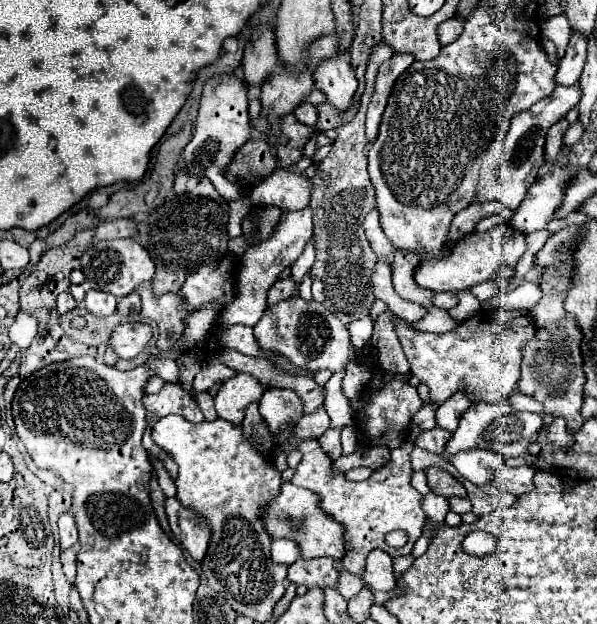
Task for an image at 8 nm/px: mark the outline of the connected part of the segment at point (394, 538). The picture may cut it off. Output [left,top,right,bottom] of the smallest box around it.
[386,530,408,548]

